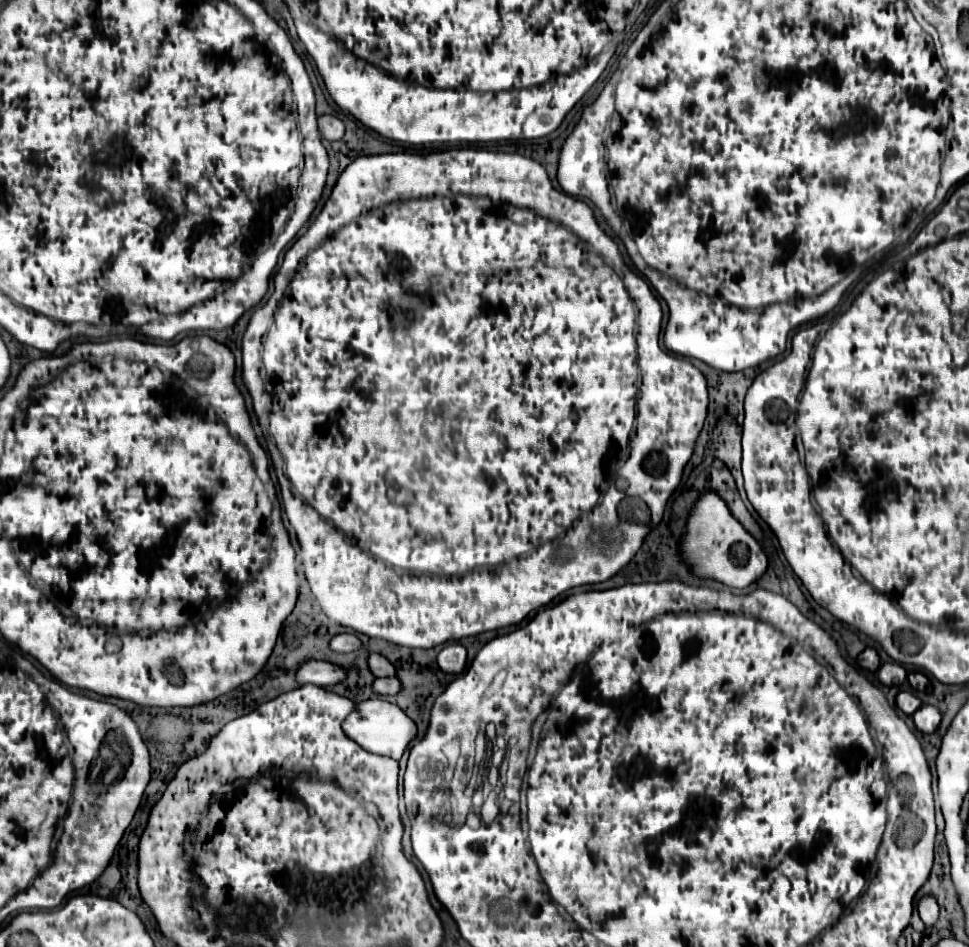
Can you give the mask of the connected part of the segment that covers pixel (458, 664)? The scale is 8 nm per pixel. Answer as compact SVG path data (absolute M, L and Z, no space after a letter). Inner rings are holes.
M461 644L445 646L437 656L439 668L447 674L461 674L465 668L465 662L467 662L467 650Z

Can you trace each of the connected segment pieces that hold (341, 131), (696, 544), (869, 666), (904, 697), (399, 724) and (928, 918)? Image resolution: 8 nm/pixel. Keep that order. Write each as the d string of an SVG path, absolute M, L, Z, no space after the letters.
M321 116L319 118L319 130L321 130L321 136L329 142L341 140L345 136L345 124L337 116Z
M709 492L697 500L691 510L687 532L683 536L683 556L701 578L715 578L731 588L747 588L768 569L766 551L729 512L725 502Z
M873 646L865 648L865 650L859 654L859 658L857 658L857 664L859 664L861 668L865 668L865 670L877 672L877 668L879 668L879 656L877 656L877 650L875 650Z
M899 692L899 696L897 696L897 706L899 706L899 710L903 710L905 714L915 714L917 712L917 708L921 706L921 700L915 696L915 694L911 694L911 692Z
M381 698L357 702L355 710L343 720L343 730L363 750L373 752L373 754L381 754L381 756L391 756L395 760L399 760L403 756L405 748L409 746L409 742L417 734L415 722L397 704L391 704L391 702L381 700Z
M933 896L923 898L919 902L917 910L919 910L919 916L925 922L925 926L935 926L937 924L937 920L939 920L939 906L937 906L937 902L935 902Z

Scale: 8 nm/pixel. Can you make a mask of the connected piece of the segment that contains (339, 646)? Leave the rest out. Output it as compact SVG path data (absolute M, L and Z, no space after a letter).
M337 634L337 636L331 638L329 648L331 648L333 652L347 654L347 652L359 650L359 648L361 648L361 640L359 640L355 634Z

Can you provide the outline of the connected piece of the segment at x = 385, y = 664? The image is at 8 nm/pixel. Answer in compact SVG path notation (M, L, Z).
M369 654L369 670L375 676L395 676L395 666L381 654Z

